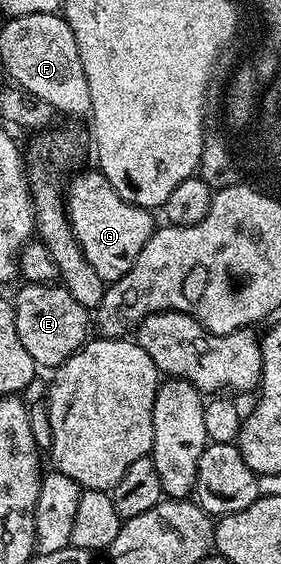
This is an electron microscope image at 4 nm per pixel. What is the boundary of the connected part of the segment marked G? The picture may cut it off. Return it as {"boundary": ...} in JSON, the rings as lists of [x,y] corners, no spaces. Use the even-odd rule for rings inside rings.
{"boundary":[[[98,169],[84,171],[72,179],[72,184],[66,187],[66,206],[68,209],[68,223],[76,235],[78,245],[94,265],[94,273],[102,277],[105,285],[116,283],[126,273],[132,271],[134,261],[138,261],[138,253],[150,241],[152,232],[156,230],[157,220],[152,220],[153,212],[147,207],[139,207],[128,203],[106,181],[106,177]]]}

